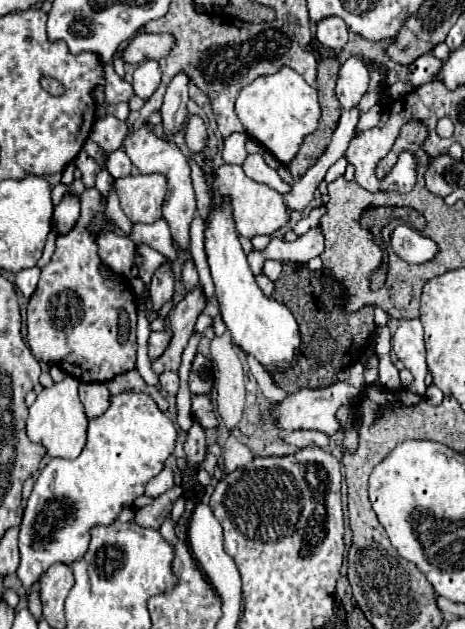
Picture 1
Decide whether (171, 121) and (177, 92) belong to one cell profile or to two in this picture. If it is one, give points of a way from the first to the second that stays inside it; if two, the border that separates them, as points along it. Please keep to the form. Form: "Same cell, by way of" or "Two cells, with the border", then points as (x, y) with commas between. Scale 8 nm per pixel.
Same cell, by way of (170, 120)

